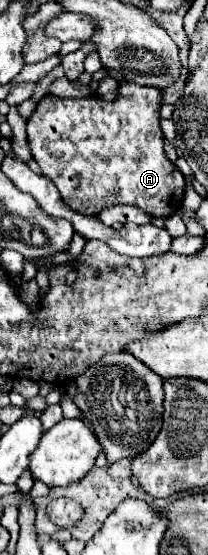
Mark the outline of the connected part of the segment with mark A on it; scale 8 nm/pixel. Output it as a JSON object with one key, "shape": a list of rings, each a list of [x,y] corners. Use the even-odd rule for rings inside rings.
{"shape":[[[128,80],[118,84],[118,96],[112,102],[102,100],[96,94],[72,100],[46,94],[26,122],[30,152],[44,176],[56,184],[63,201],[78,214],[98,216],[106,206],[132,204],[150,216],[166,218],[182,206],[184,176],[164,154],[160,108],[162,92],[158,88],[136,86]]]}

